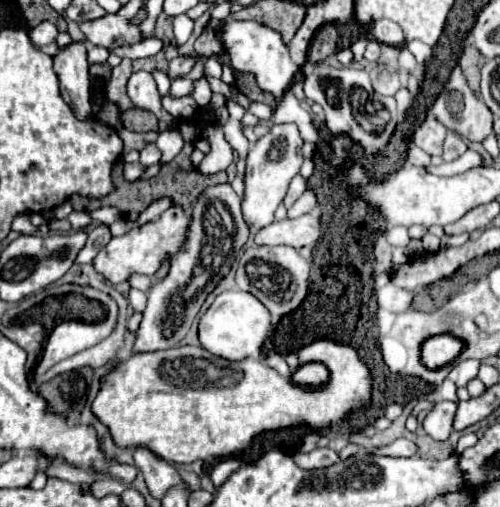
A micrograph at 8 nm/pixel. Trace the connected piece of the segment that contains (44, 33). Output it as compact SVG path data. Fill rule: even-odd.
M43 21L43 23L39 23L37 27L33 27L31 31L29 31L29 37L31 37L31 41L37 45L37 47L43 47L43 45L49 45L51 41L55 41L55 37L57 37L57 27L53 25L53 23L49 23L49 21Z

